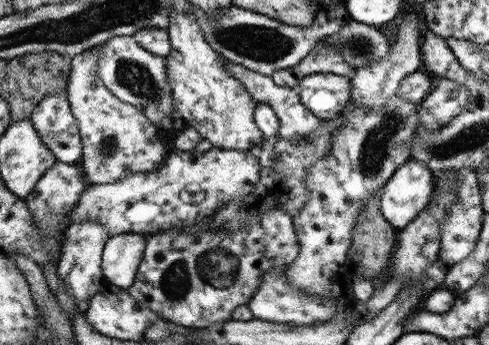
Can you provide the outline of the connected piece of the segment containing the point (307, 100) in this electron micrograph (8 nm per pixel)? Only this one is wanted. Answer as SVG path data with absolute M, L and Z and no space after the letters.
M314 73L303 77L296 88L302 105L321 120L336 120L351 100L348 76Z

